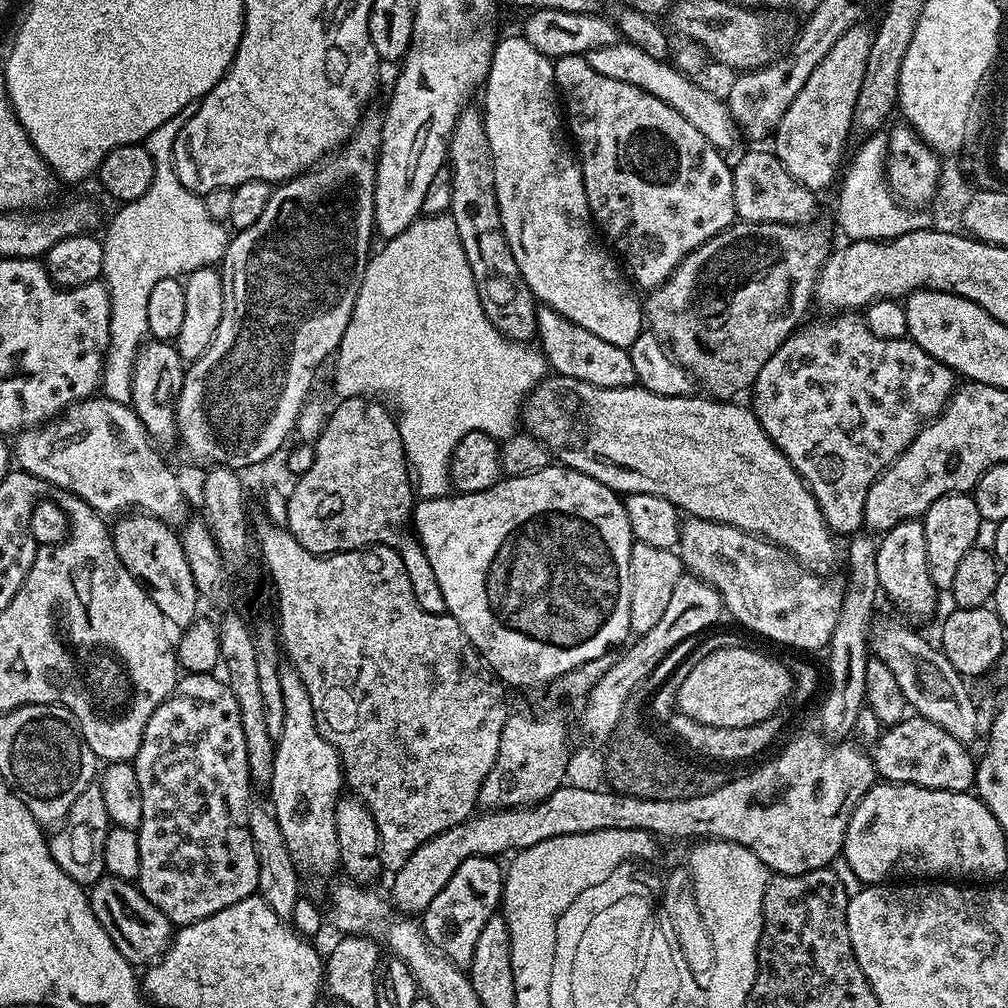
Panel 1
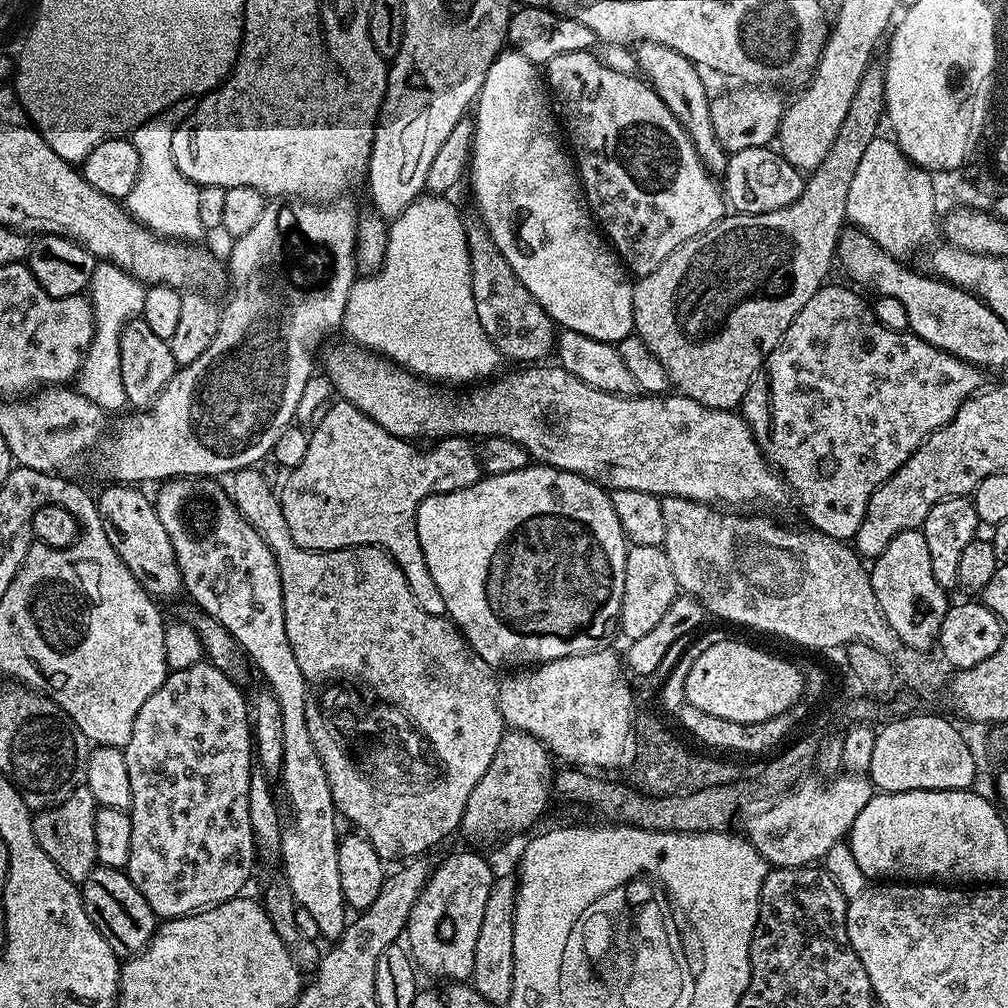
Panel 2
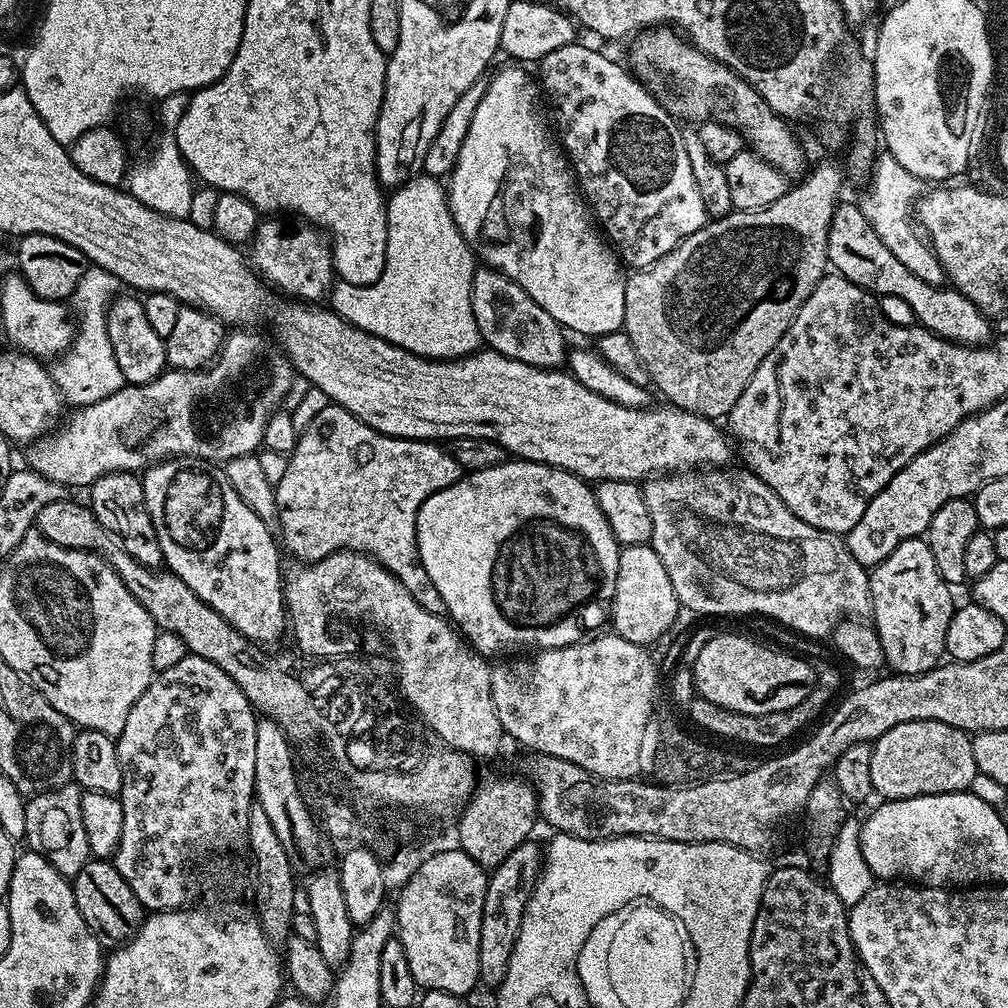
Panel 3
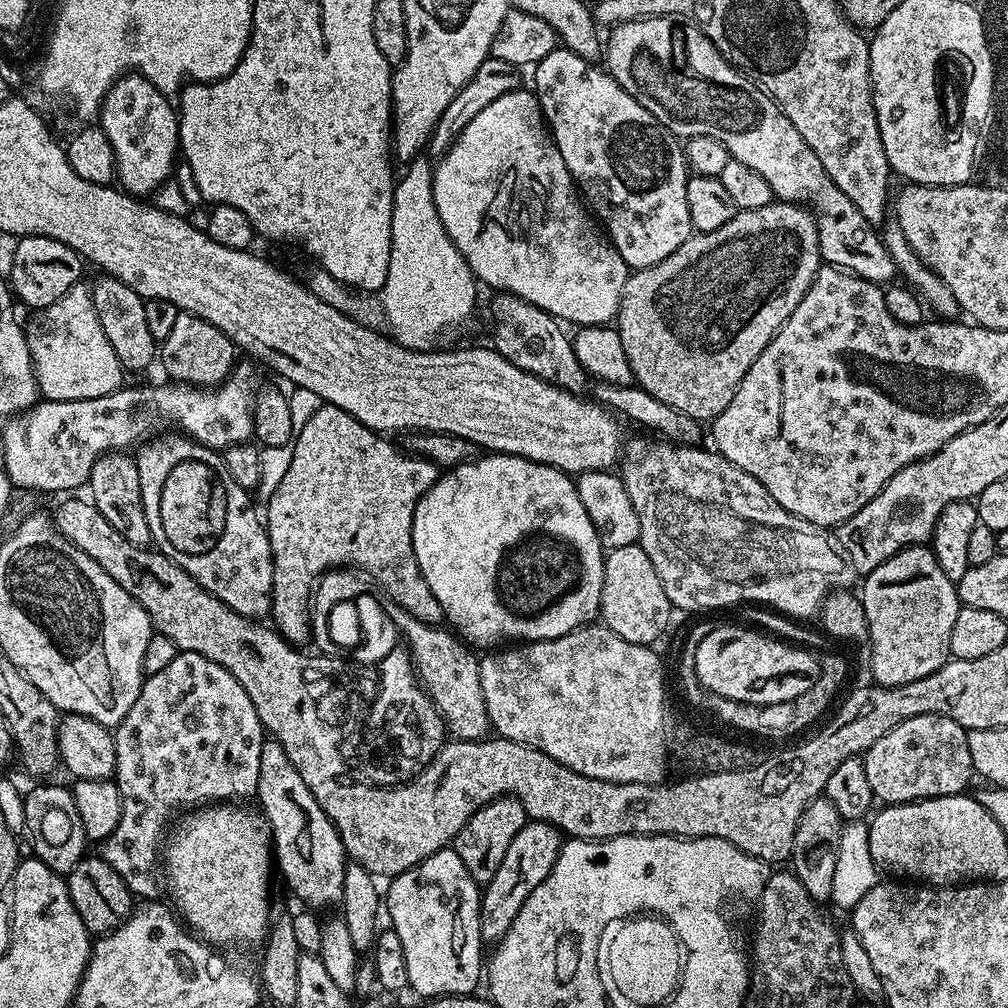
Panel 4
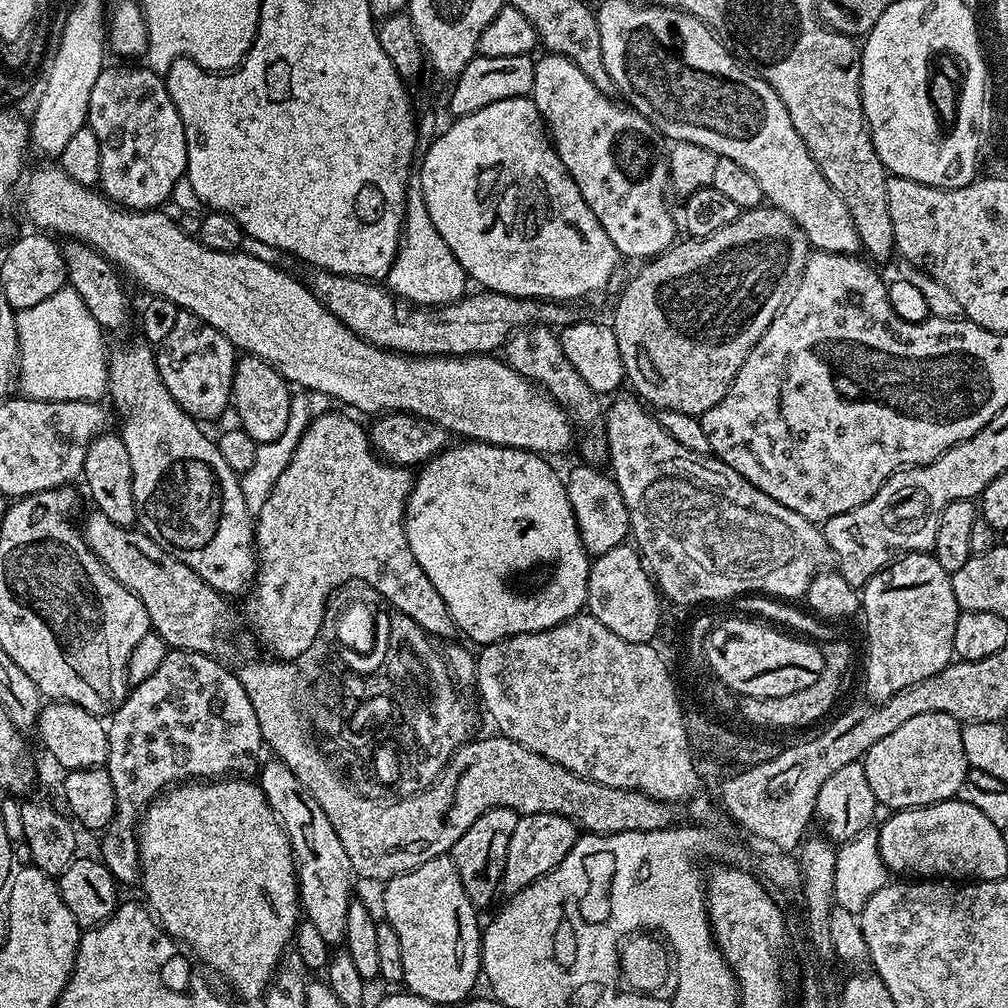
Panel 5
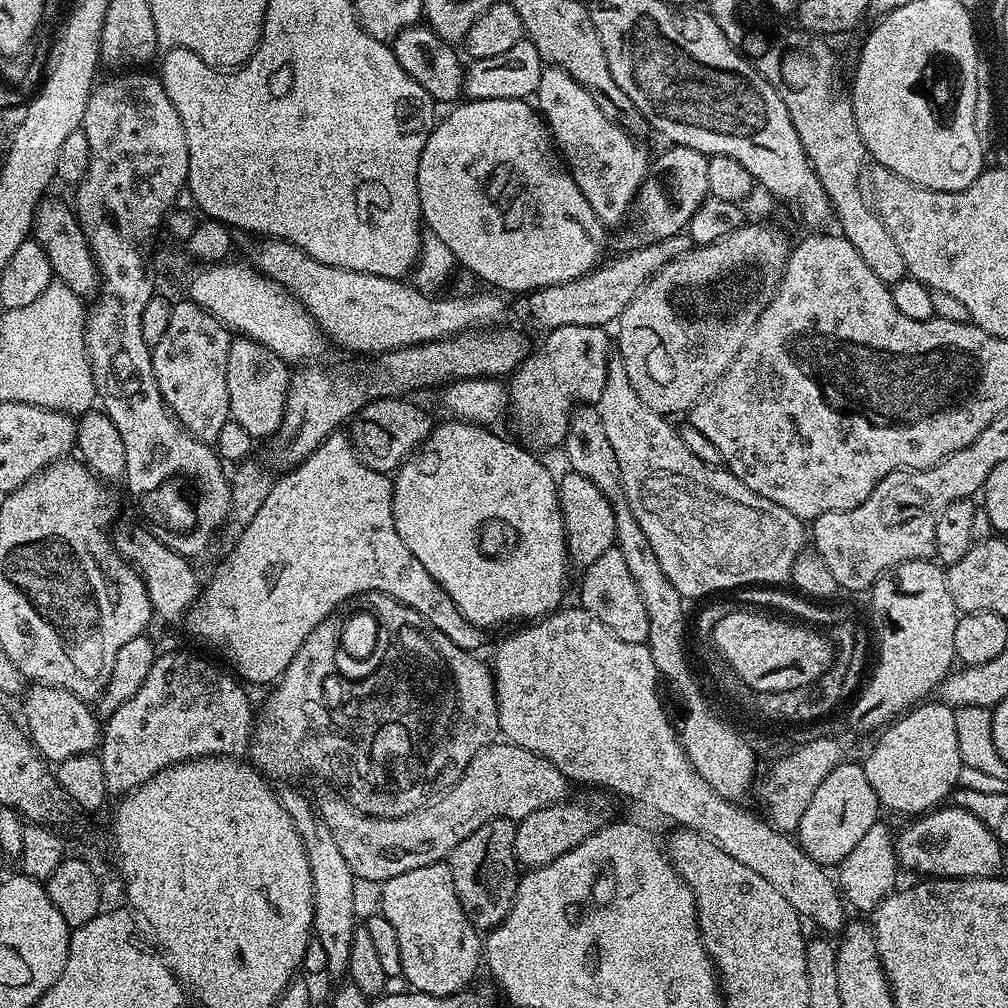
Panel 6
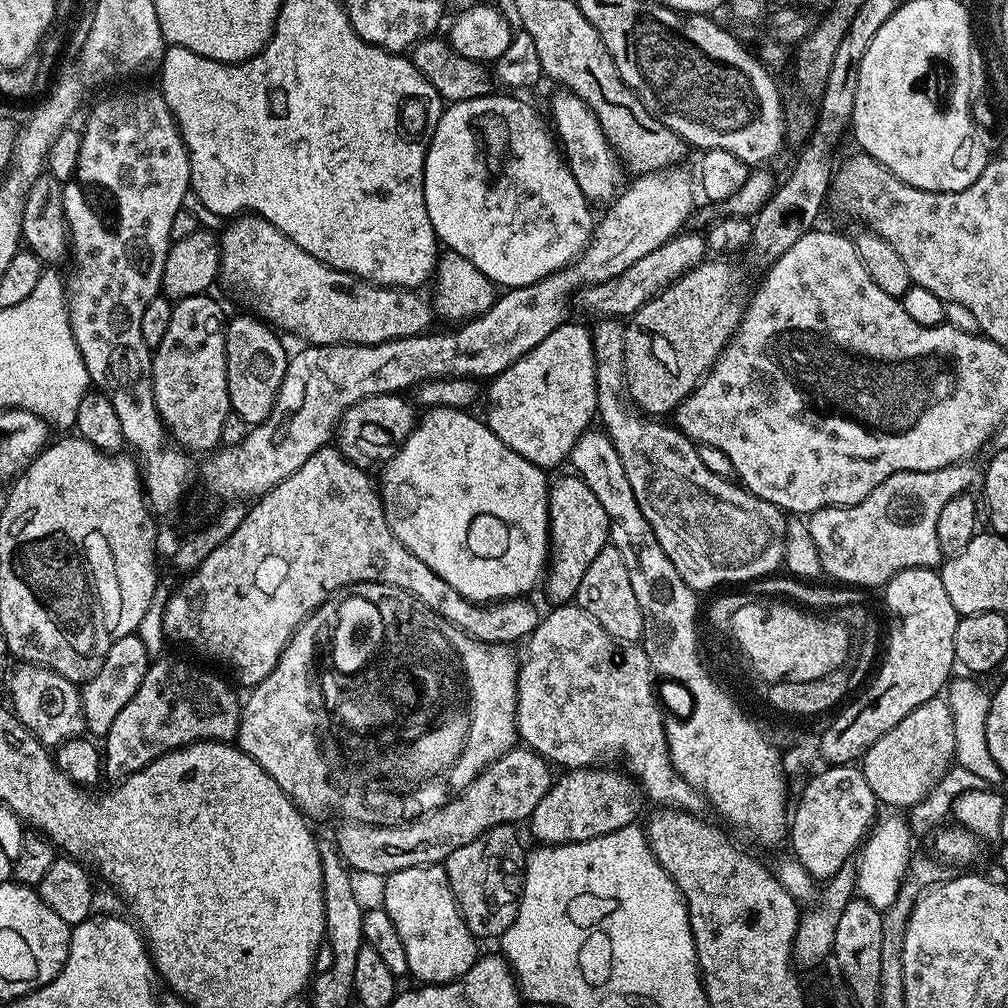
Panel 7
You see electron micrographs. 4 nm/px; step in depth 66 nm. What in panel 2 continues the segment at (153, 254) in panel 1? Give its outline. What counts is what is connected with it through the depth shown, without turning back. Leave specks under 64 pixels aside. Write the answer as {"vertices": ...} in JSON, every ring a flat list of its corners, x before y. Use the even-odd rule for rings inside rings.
{"vertices":[[187,96,174,106,162,110,142,126,132,129,130,139,134,150,138,150,138,182,130,190,126,207,128,213,158,237,169,241,196,242,200,235,205,235,202,218,198,218,198,194,200,188,174,162,174,130,190,114,194,114,197,97],[97,263,87,291,92,301,92,313,96,329,94,338,74,381,75,391,81,392,90,402,94,402,105,413,119,413,120,407,128,404,126,390,122,390,122,358,120,357,120,339,122,330,128,321,135,320,143,313,145,285,136,280,131,273,122,270,117,264]]}

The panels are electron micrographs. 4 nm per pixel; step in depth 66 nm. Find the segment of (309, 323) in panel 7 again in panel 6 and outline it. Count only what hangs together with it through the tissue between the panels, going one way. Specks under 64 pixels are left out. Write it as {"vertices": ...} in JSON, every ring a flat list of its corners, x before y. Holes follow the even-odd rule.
{"vertices":[[264,238,259,243,260,249,256,252,256,260,254,259,256,271,281,284,295,300,302,302,304,309,312,315,320,331,331,343,333,340,334,343,341,344,342,347,349,348,352,352,387,354,399,348,409,348,435,340,447,340,457,336,460,332,488,330,507,321,504,320,508,316,508,304,504,301,507,299,492,290,484,290,488,292,482,293,481,296,458,296,450,300,439,300,439,295,429,294,417,288,415,283,405,282,403,279,391,280,378,274,366,274,338,266,326,266,310,258,310,254,306,254,298,246,286,240]]}

